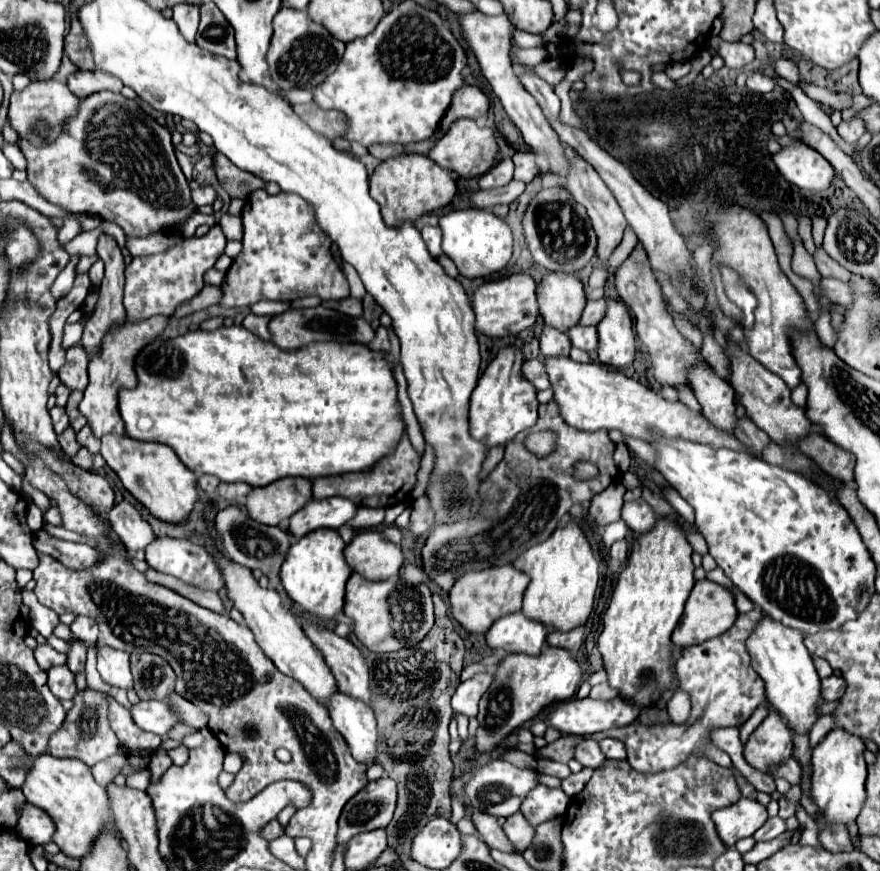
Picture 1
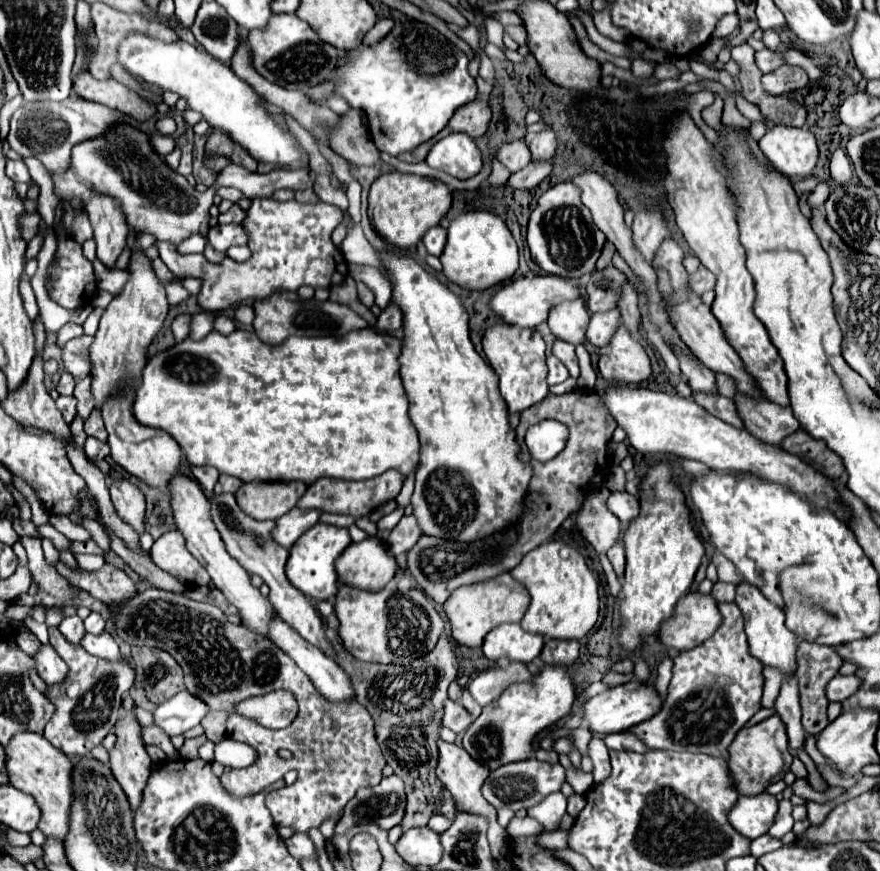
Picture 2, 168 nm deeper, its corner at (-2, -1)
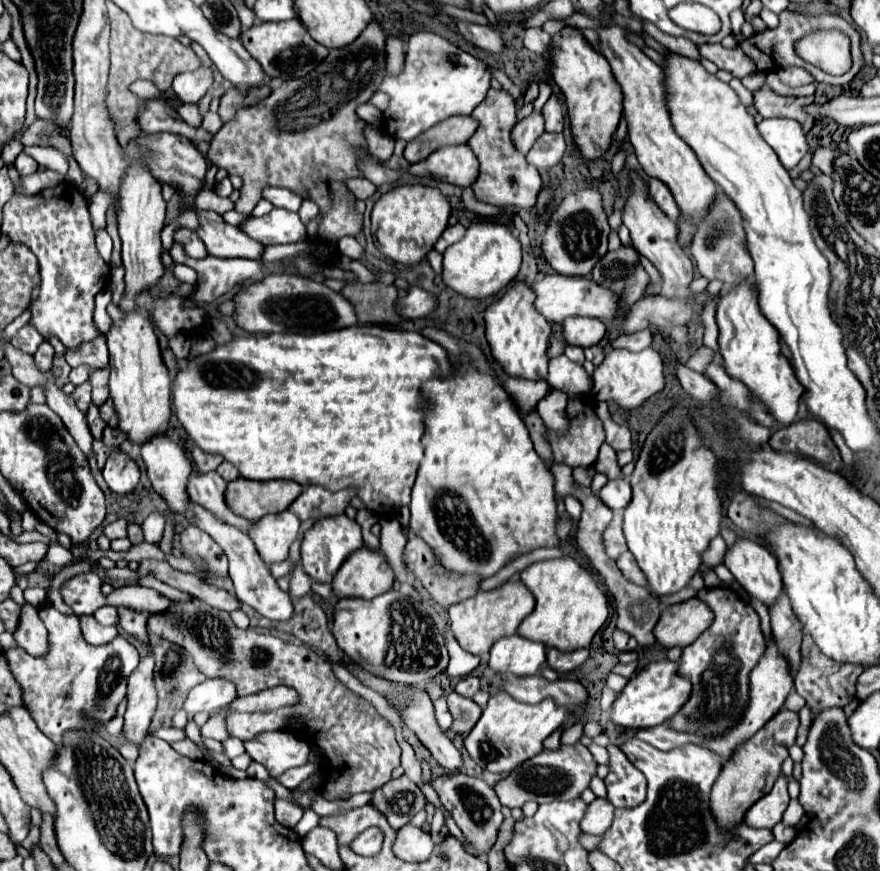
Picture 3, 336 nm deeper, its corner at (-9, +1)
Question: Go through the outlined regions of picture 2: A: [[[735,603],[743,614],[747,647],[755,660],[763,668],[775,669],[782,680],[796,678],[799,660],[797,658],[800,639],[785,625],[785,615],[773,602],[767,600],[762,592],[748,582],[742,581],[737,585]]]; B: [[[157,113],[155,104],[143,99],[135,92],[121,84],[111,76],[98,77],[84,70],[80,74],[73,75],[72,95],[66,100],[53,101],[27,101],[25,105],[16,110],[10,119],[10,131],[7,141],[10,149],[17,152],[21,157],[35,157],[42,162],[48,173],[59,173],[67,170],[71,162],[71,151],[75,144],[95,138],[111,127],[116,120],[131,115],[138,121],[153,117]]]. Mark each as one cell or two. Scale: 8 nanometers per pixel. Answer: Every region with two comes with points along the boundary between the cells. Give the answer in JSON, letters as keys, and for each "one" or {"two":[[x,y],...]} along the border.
{"A":"one","B":{"two":[[72,94],[74,93],[86,99],[102,103],[111,109],[116,109],[124,116]]}}

